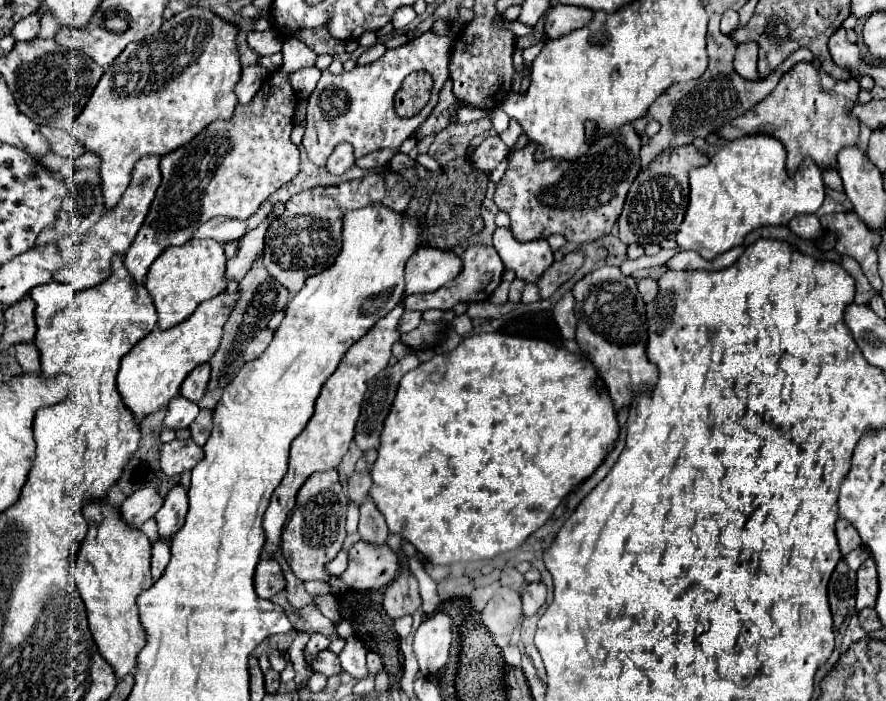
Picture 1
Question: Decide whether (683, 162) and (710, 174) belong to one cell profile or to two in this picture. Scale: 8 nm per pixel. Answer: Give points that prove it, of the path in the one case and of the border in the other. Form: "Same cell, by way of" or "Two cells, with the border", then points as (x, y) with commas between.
Two cells, with the border (675, 237), (683, 224), (687, 205), (689, 205), (689, 173), (693, 169), (705, 166), (710, 161), (710, 158)

